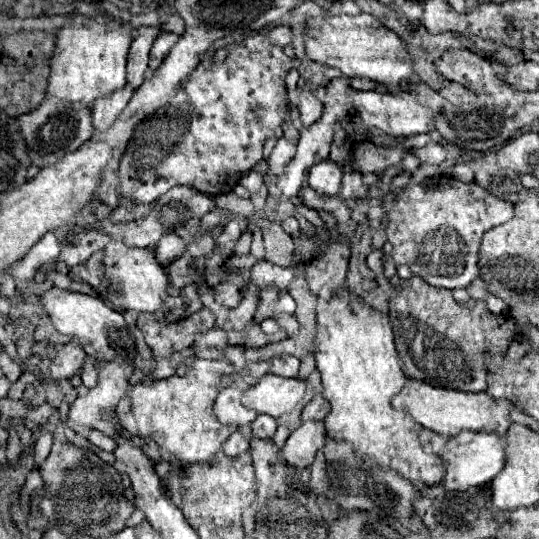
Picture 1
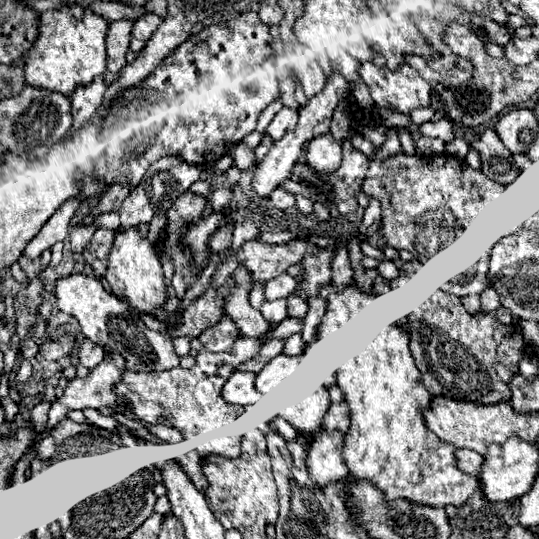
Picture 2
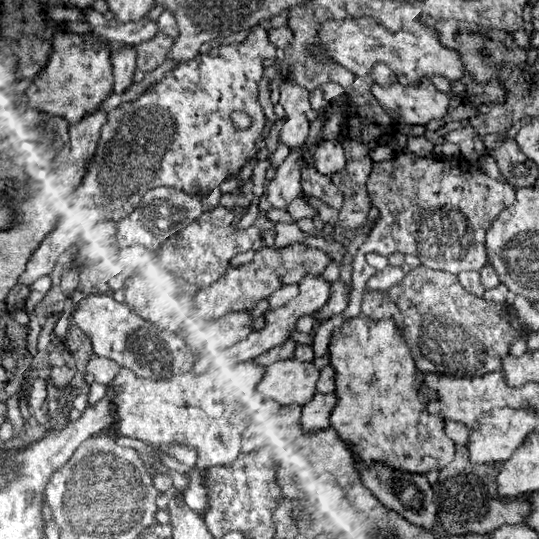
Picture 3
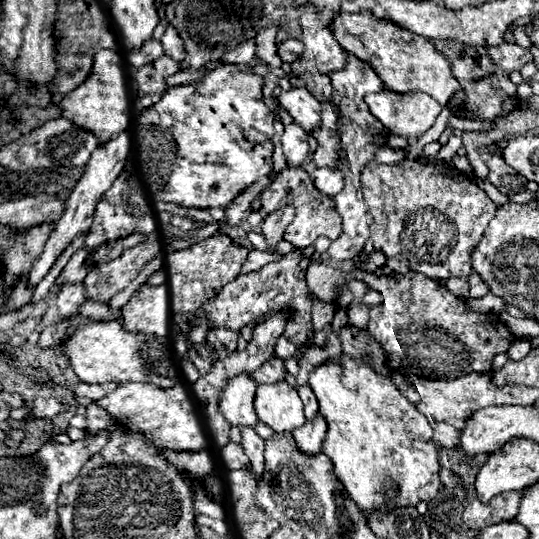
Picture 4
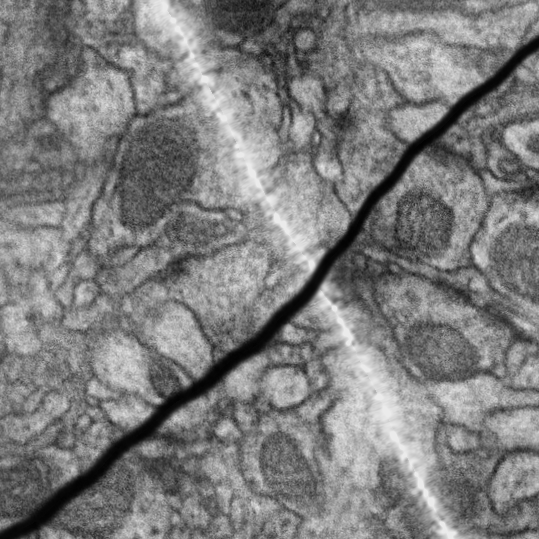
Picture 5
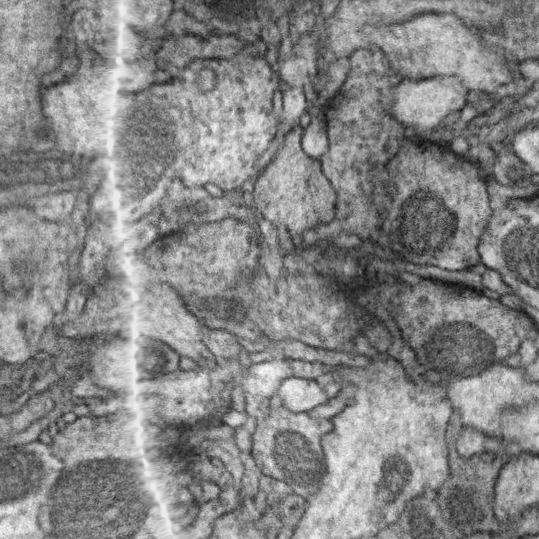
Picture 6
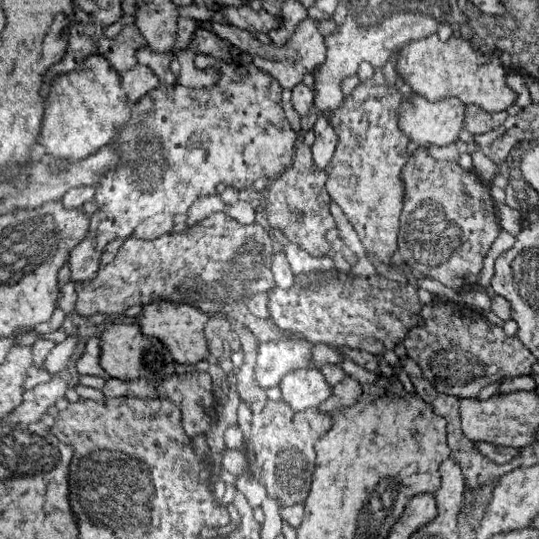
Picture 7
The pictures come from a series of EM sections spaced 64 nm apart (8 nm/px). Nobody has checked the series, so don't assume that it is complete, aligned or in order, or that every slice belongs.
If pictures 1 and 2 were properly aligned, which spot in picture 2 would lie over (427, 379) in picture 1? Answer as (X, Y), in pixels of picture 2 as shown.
(444, 390)

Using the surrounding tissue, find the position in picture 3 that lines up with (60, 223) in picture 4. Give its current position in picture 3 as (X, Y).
(47, 229)

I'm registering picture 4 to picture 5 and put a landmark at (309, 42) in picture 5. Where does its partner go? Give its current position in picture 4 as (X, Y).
(296, 53)

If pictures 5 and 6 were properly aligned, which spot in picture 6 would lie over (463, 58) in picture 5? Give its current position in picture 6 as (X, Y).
(464, 39)

